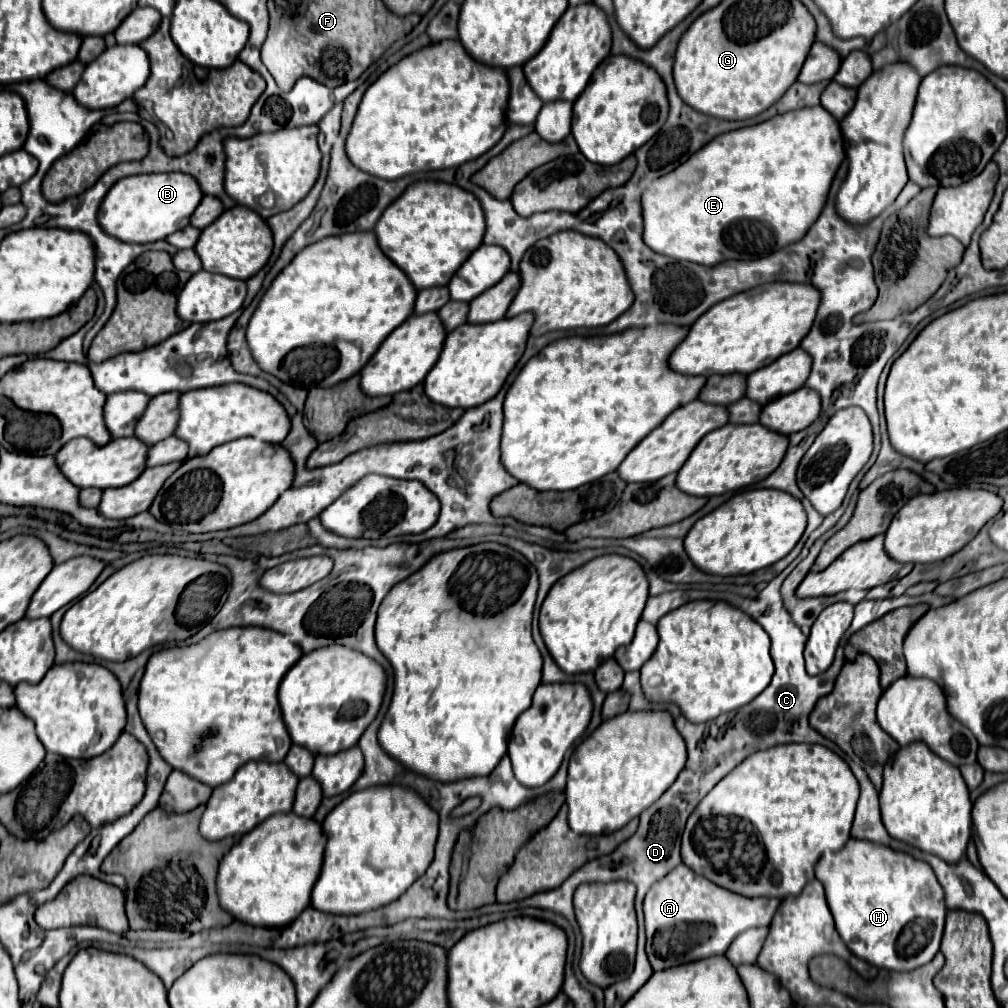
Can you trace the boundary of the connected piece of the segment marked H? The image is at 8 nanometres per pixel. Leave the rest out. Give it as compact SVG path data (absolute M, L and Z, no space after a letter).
M851 838L843 850L821 856L815 876L825 886L839 936L857 958L877 968L909 972L931 962L939 952L947 910L929 864L887 846Z

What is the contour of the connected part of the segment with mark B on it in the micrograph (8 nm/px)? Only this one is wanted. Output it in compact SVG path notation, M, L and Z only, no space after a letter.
M139 174L127 176L111 186L99 208L99 224L117 240L129 244L149 244L165 240L171 232L183 230L189 224L193 210L199 206L203 192L197 180L189 174Z

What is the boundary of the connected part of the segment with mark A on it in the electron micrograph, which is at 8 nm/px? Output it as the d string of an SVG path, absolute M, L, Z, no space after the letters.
M679 864L663 880L655 882L643 900L647 934L645 950L651 968L657 972L701 958L721 956L741 932L769 926L777 908L777 898L745 898L735 892L727 892L725 888L719 888L707 878L695 874L685 864Z

